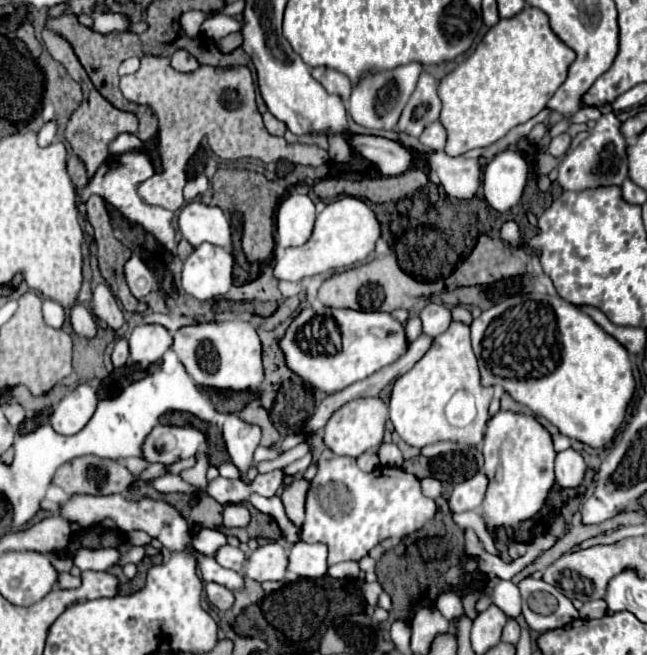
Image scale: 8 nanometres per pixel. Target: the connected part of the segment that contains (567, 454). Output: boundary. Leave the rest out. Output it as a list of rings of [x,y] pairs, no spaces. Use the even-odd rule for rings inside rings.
[[[573,448],[557,452],[557,456],[555,456],[555,480],[559,486],[563,486],[563,488],[579,486],[585,470],[587,470],[587,464],[585,464],[581,452],[577,452]]]

